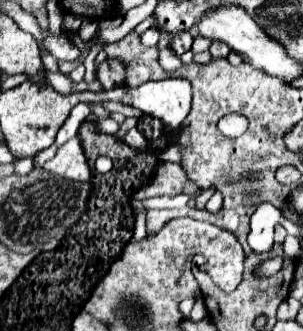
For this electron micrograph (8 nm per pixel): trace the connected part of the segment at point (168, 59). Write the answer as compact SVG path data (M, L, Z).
M160 46L160 64L162 64L164 70L176 70L176 68L182 68L180 58L176 58L166 46Z

